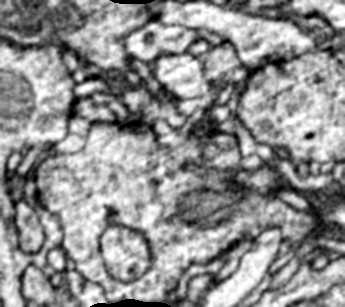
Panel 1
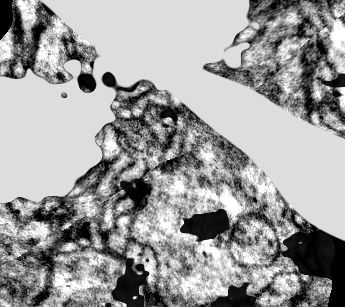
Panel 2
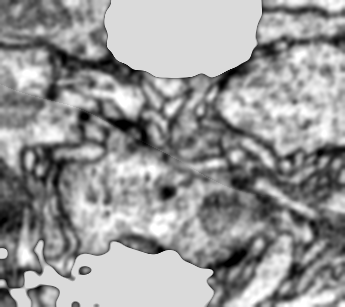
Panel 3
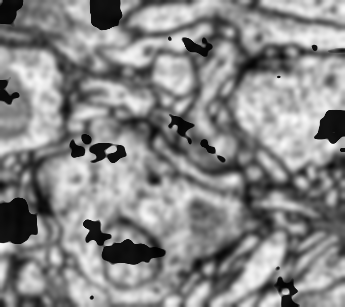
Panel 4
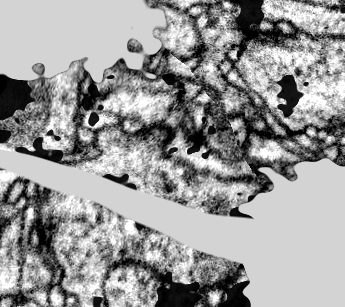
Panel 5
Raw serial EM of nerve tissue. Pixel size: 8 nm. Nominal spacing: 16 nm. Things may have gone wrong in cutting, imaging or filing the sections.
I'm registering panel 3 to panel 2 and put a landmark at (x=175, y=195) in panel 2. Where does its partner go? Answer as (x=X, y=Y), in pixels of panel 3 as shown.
(x=146, y=170)

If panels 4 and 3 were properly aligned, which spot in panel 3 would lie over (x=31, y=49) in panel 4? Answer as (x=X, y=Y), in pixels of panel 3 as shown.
(x=28, y=49)

